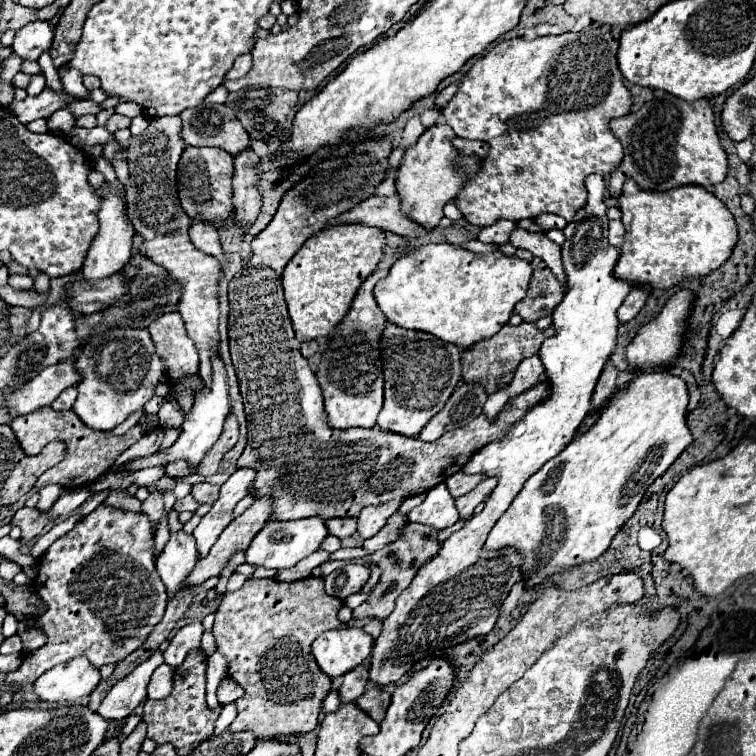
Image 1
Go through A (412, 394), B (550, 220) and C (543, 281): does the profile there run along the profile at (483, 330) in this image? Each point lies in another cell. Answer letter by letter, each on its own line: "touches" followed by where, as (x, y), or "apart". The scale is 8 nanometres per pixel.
A: touches (427, 334)
B: apart
C: touches (527, 288)

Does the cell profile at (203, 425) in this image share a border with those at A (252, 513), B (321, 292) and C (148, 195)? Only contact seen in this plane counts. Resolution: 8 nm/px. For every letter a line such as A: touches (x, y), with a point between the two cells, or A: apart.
A: apart
B: apart
C: touches (212, 371)

